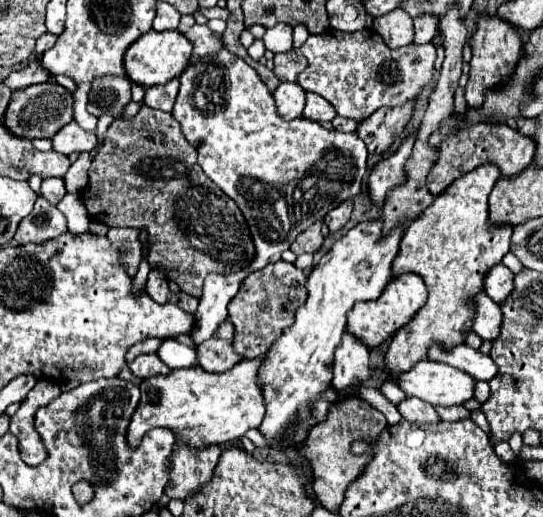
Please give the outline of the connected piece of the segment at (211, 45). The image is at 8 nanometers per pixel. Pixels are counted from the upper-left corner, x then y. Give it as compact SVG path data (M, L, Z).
M193 25L185 33L185 37L193 43L193 55L191 55L189 65L195 65L197 61L221 51L221 43L215 39L215 35L211 33L211 29L207 25Z

